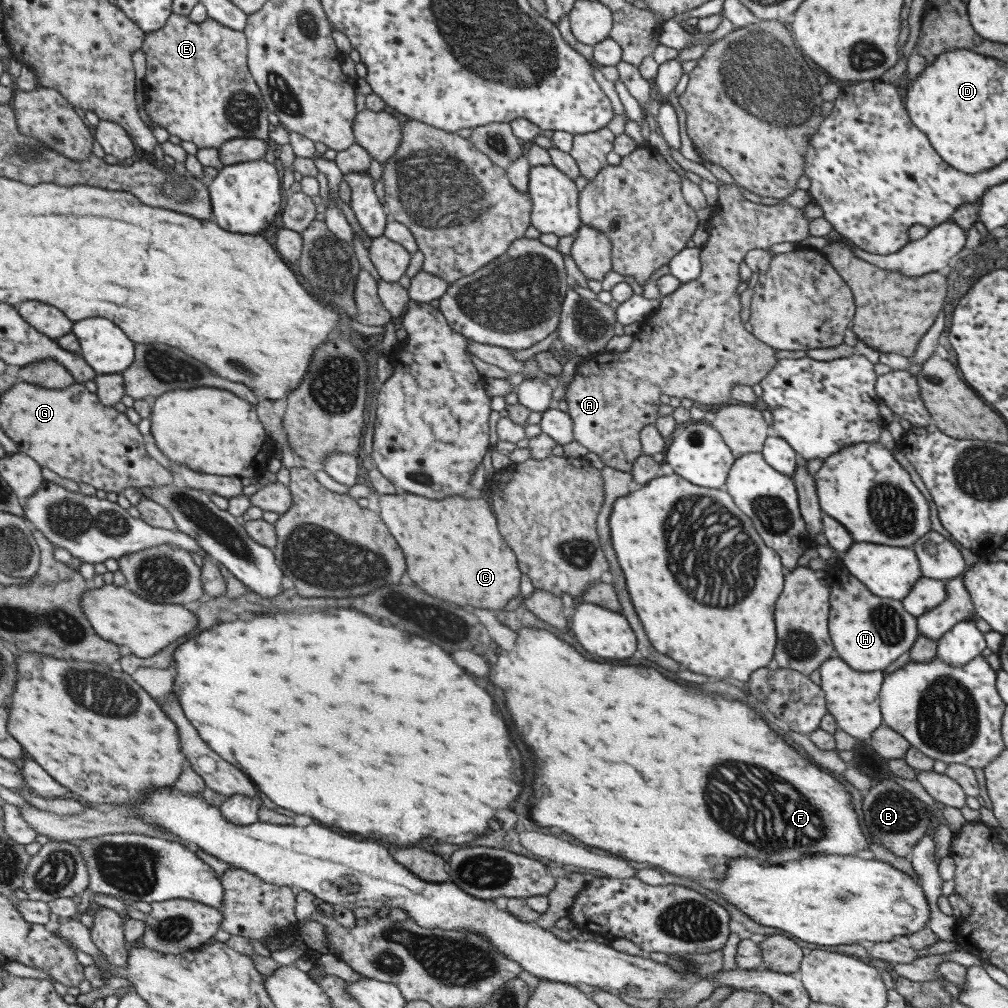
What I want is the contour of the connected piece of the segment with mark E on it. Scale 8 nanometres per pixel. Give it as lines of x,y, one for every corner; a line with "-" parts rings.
172,12
159,30
146,33
139,51
145,55
142,117
149,126
159,125
168,134
193,142
197,148
218,148
233,138
267,140
268,111
246,66
243,31
231,30
210,18
195,24
186,16

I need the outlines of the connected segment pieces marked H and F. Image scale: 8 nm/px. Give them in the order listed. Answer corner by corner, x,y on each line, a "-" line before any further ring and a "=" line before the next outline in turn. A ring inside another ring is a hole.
842,566
827,571
829,586
829,636
835,656
856,672
883,671
907,652
918,637
916,617
911,616
899,600
873,596
859,580
=
521,627
516,632
515,648
511,652
497,650
497,662
491,666
489,676
491,682
503,690
505,694
505,708
511,718
513,732
523,738
529,750
541,758
541,774
539,780
533,784
531,802
531,820
539,826
557,826
563,832
571,834
573,838
587,846
607,850
619,859
636,863
661,866
669,874
677,874
685,878
701,878
701,880
719,880
727,870
727,862
731,858
747,856
767,862
783,862
785,860
799,860
801,856
817,856
817,854
845,854
854,855
857,850
867,849
869,838
861,832
857,814
849,806
851,796
845,786
831,777
825,770
814,764
809,758
803,758
789,748
783,738
767,725
767,722
757,714
759,710
751,709
741,702
721,700
717,694
705,696
697,692
689,692
683,686
667,680
653,668
645,666
611,666
611,664
597,664
585,660
581,652
565,644
563,640
555,638
551,632
533,627
-
683,768
693,768
691,772
679,772

